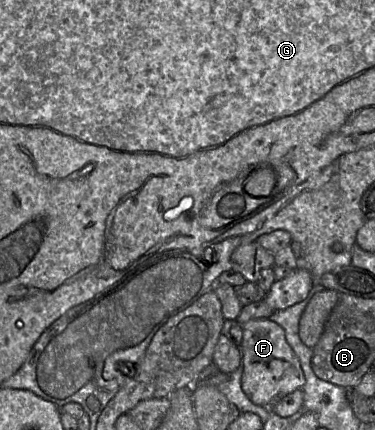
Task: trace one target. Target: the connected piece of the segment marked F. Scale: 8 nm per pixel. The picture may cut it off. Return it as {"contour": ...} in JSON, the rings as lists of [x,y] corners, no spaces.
{"contour":[[[269,318],[253,319],[243,327],[240,345],[243,374],[243,392],[256,405],[271,408],[286,395],[301,389],[305,376],[298,357],[288,344],[284,329]]]}

